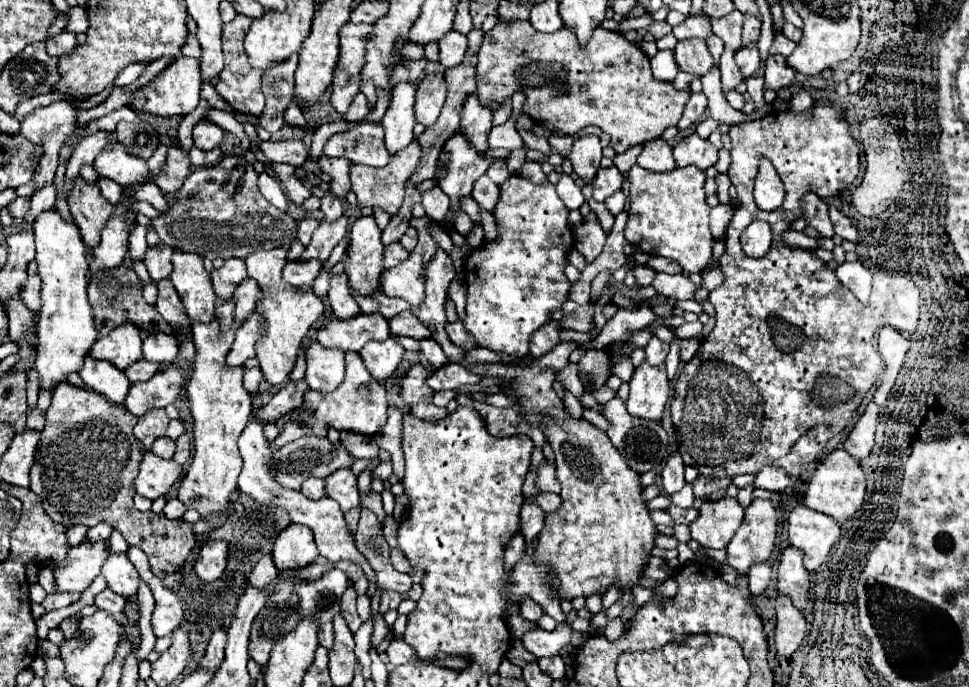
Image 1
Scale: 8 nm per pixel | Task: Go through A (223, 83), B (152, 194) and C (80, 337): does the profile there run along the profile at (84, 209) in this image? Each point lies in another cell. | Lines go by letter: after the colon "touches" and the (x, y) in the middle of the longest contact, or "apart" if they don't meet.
A: apart
B: apart
C: touches (81, 237)

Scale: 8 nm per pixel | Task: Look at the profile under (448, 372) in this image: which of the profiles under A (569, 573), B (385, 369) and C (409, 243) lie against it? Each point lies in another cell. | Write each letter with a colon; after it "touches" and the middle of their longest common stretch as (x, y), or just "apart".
A: touches (473, 372)
B: apart
C: apart

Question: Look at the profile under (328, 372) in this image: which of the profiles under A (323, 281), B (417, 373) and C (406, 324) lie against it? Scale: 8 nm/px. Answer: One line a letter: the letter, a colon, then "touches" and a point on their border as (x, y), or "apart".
A: apart
B: apart
C: apart

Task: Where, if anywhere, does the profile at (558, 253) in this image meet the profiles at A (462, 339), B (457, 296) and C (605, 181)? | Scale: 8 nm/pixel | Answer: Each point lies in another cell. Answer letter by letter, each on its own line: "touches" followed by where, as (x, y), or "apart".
A: touches (469, 332)
B: touches (464, 304)
C: apart

